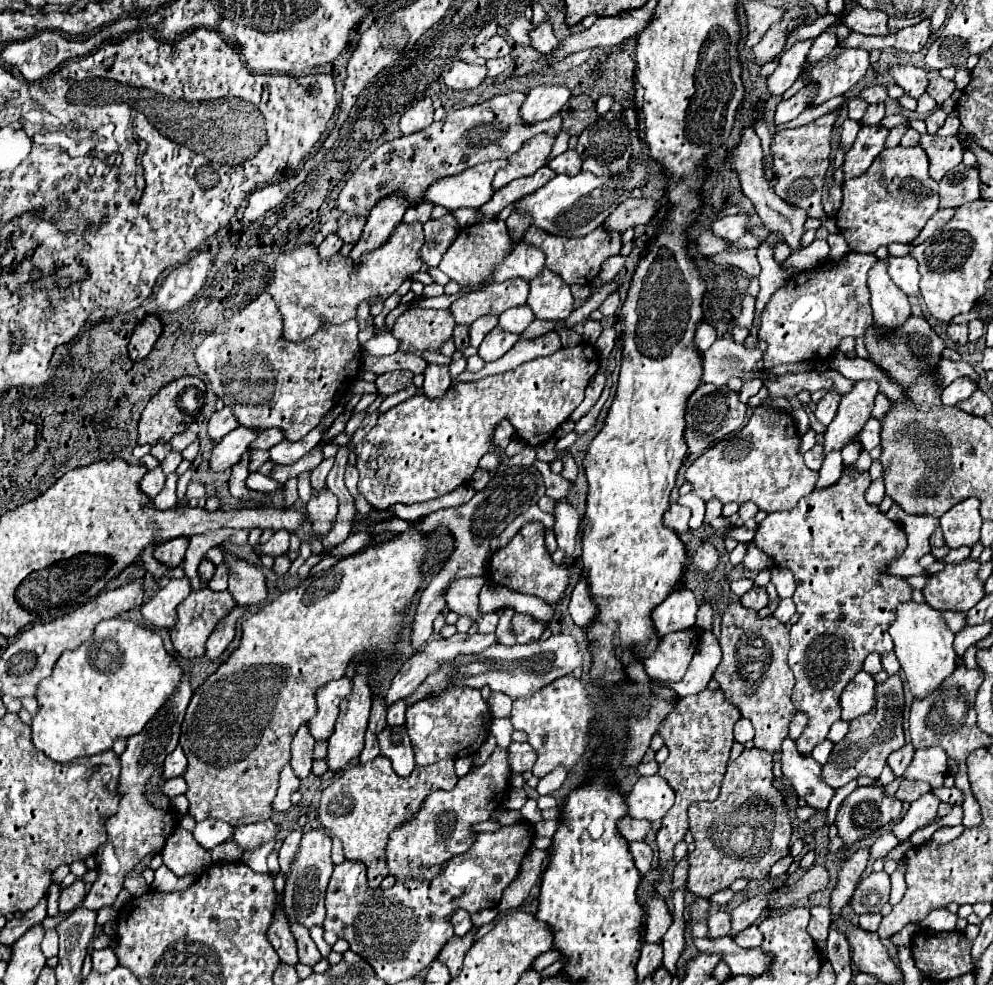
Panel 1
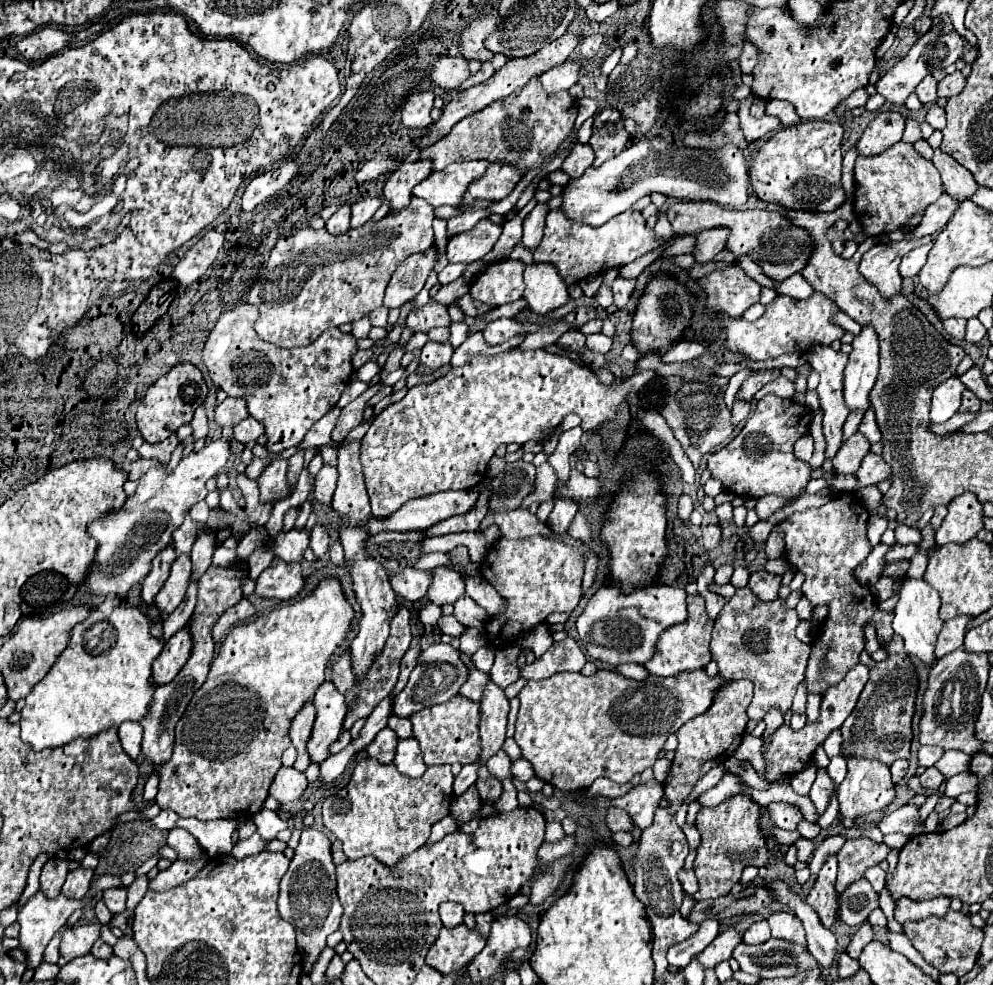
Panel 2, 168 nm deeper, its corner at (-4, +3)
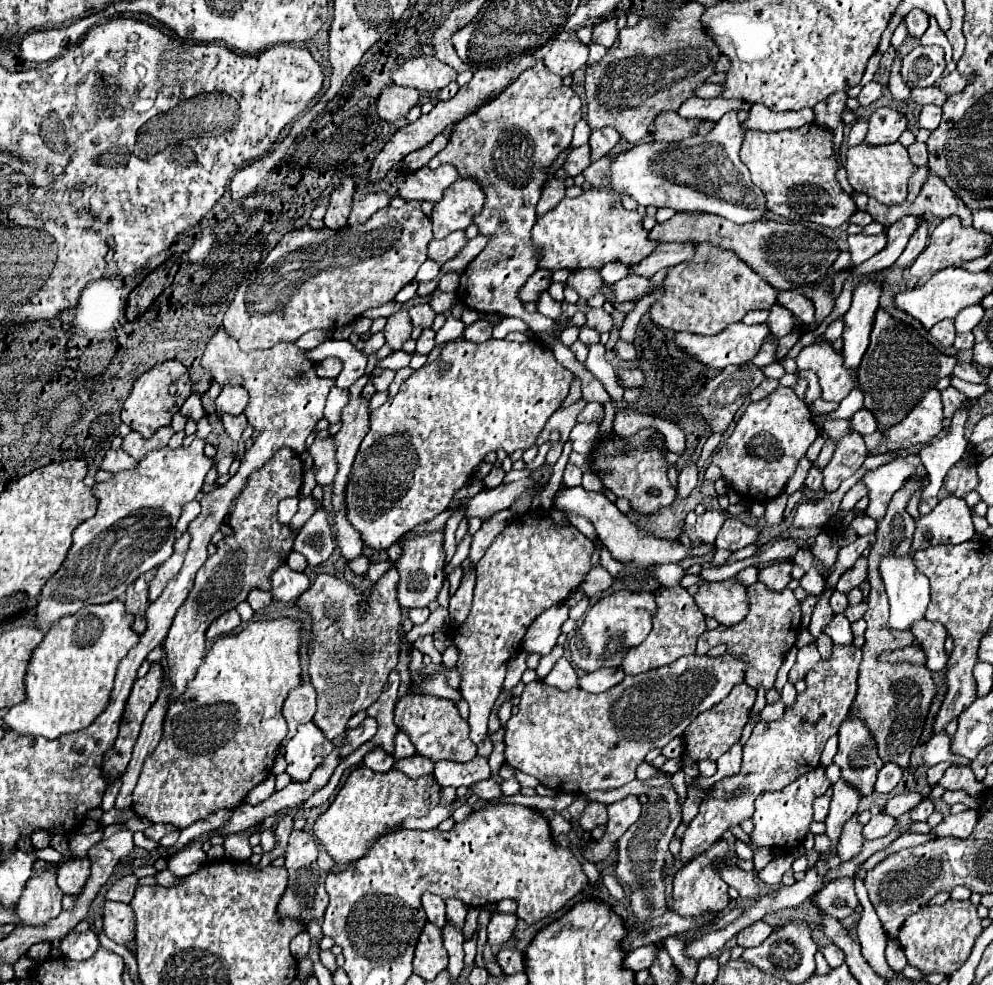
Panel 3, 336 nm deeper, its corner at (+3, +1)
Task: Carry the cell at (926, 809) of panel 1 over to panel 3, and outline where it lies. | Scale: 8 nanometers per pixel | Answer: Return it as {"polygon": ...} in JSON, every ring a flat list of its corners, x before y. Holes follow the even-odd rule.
{"polygon":[[879,813,879,815,873,815,871,821,863,827,863,839,879,839,879,837,885,837,891,827,895,825,895,819,885,815,885,813]]}

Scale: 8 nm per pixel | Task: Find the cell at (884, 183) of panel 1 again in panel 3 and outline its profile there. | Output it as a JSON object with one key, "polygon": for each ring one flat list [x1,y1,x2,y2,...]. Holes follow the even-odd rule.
{"polygon":[[859,143,855,147,849,147,845,169,849,183,857,193,865,193,887,205,903,203,907,199,907,181,917,171,917,167,909,161,907,149,901,143,889,143,879,147]]}

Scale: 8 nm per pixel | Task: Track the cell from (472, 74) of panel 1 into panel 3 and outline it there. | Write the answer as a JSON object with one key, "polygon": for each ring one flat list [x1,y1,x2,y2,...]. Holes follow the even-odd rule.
{"polygon":[[413,57,403,61,393,73,395,85,413,87,419,91,439,91,457,79,457,71,435,57]]}

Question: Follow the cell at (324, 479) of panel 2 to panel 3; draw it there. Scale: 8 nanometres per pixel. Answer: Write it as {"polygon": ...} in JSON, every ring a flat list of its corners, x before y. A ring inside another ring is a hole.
{"polygon":[[331,437,327,439,315,439,307,453,313,459,313,465,317,469,317,483,329,485,335,479,337,473,337,461,335,461,335,441]]}

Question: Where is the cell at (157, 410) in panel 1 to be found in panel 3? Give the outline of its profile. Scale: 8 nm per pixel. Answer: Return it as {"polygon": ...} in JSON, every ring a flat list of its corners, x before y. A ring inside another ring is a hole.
{"polygon":[[163,361,145,371,133,385,129,397,123,403,121,419,133,431,139,431,145,439,157,433,159,427,171,423,171,417,181,409,183,401,191,395,191,379,187,369,179,361]]}

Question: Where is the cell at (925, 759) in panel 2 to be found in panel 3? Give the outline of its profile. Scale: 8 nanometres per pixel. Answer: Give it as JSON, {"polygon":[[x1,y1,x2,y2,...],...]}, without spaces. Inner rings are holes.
{"polygon":[[947,731,937,733,937,735,931,737,931,741,929,741,927,747,925,747,923,759,925,759,927,765,937,765,937,763,947,760,953,760,960,765,970,764,970,761,966,757,949,753,949,735,947,735]]}

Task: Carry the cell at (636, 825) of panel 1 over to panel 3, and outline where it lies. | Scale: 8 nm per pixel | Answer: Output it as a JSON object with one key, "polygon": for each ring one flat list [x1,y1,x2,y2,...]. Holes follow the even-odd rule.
{"polygon":[[589,803,579,817,579,825,585,831,591,831,593,827,605,825,605,823,607,823,607,807,603,803]]}

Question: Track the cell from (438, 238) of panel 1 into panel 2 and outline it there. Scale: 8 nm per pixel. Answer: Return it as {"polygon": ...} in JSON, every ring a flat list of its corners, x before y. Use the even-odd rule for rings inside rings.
{"polygon":[[432,245,430,251,426,251,426,253,422,251,422,253,416,253,416,255,410,255,408,259,404,259,388,283,384,305,394,309,394,307,400,307,402,303,414,299,416,293,424,287,436,261,438,261,436,245]]}

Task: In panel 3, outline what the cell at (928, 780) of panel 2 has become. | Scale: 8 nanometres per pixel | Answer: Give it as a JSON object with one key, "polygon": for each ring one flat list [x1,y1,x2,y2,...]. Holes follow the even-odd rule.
{"polygon":[[943,761,943,763,935,765,935,767,929,767,929,771,927,771,929,783,931,783,931,785,937,785,937,783,939,783,939,779,943,777,943,773,945,773,951,765,959,765,959,763,955,763,955,761]]}

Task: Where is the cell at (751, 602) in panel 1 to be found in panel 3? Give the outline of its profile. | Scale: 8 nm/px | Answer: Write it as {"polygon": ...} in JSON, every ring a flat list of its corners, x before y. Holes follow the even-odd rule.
{"polygon":[[777,561,777,563,771,563,769,567,761,569,759,581,763,581,771,591,781,591,791,581,791,569,793,569,793,561]]}

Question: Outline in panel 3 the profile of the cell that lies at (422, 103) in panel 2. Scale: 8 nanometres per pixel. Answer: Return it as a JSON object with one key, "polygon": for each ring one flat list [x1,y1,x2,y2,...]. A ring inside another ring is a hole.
{"polygon":[[389,85,377,97,377,115,383,121,397,121,403,119,411,107,417,105,419,91,399,85]]}

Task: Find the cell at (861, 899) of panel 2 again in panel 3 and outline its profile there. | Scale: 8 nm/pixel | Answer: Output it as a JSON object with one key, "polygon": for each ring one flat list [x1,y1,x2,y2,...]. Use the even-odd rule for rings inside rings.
{"polygon":[[837,879,825,885,815,897,813,897,815,907,833,917,833,919,845,919,851,913,855,913,859,899,853,891,853,879]]}

